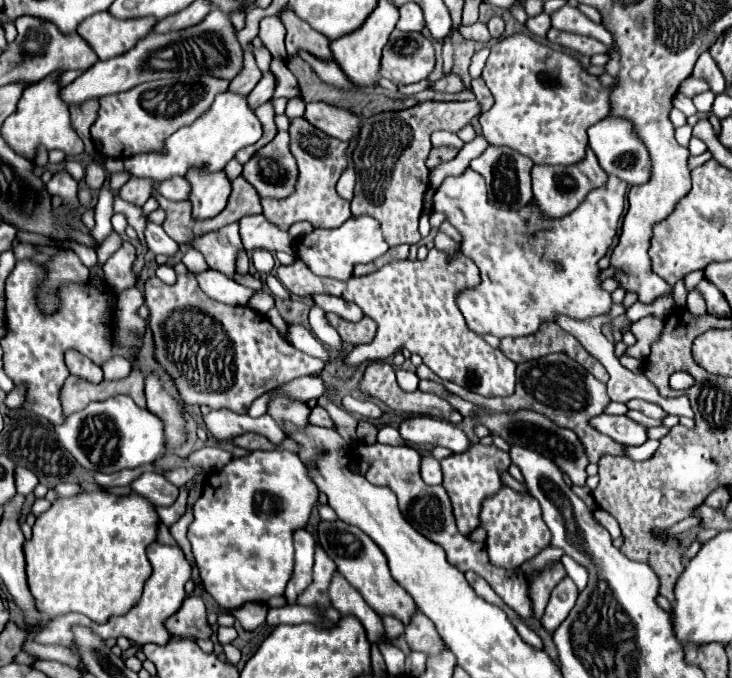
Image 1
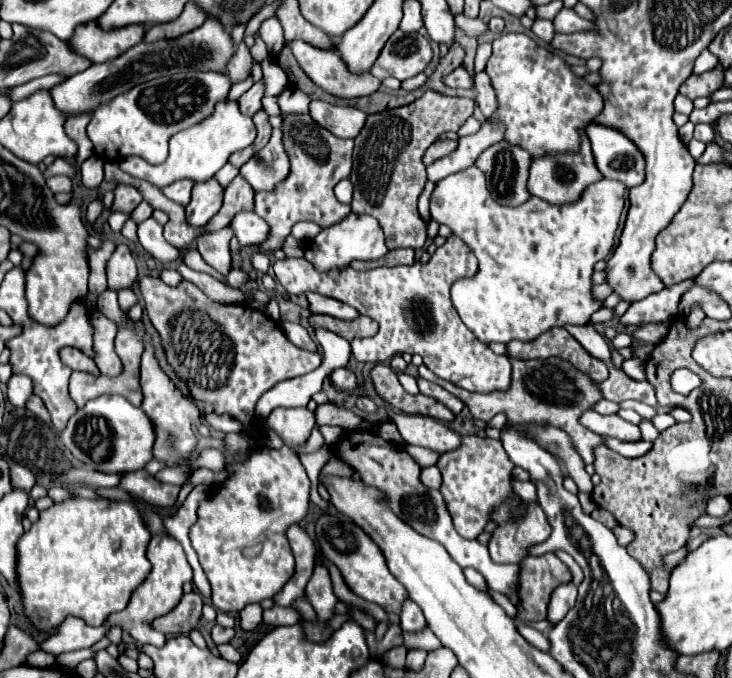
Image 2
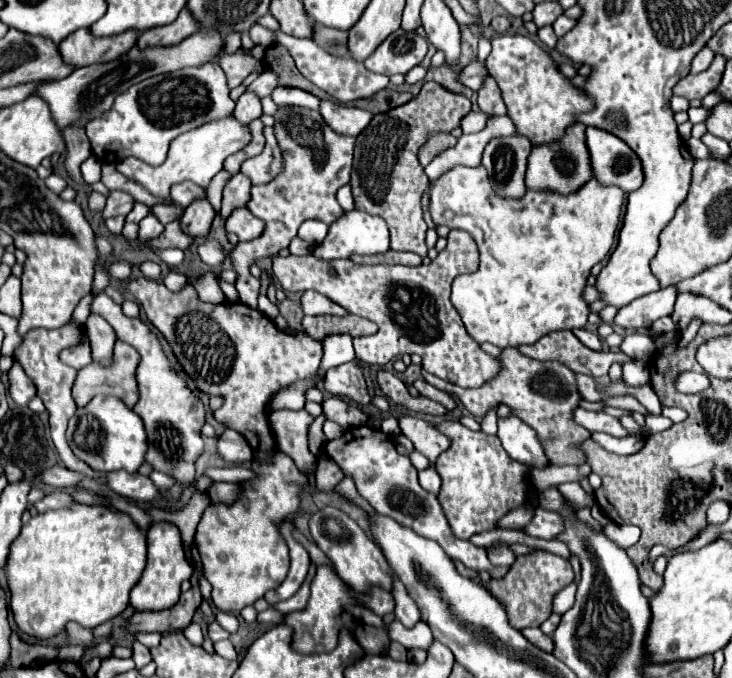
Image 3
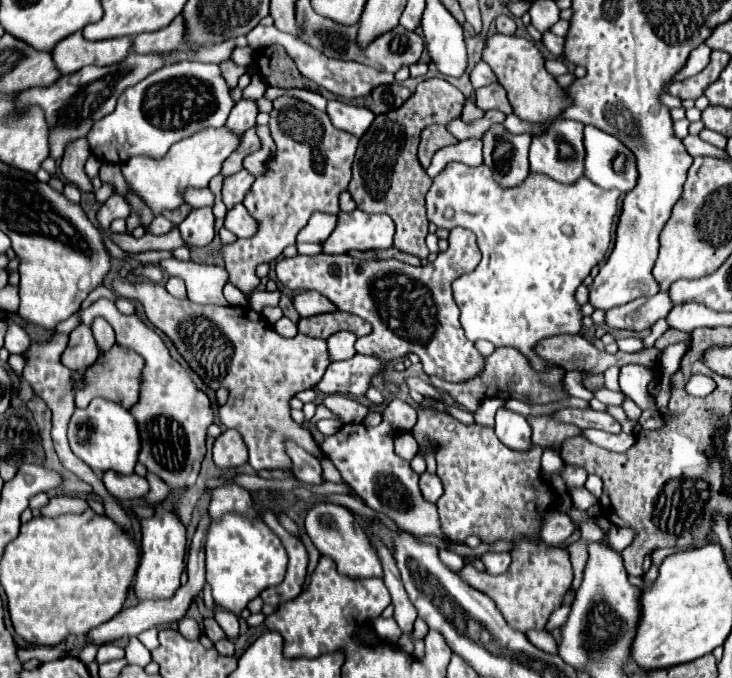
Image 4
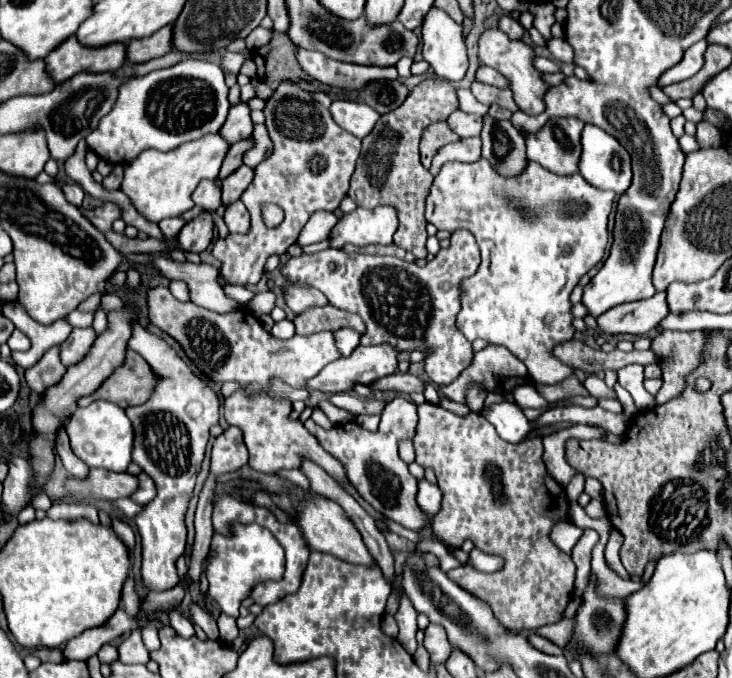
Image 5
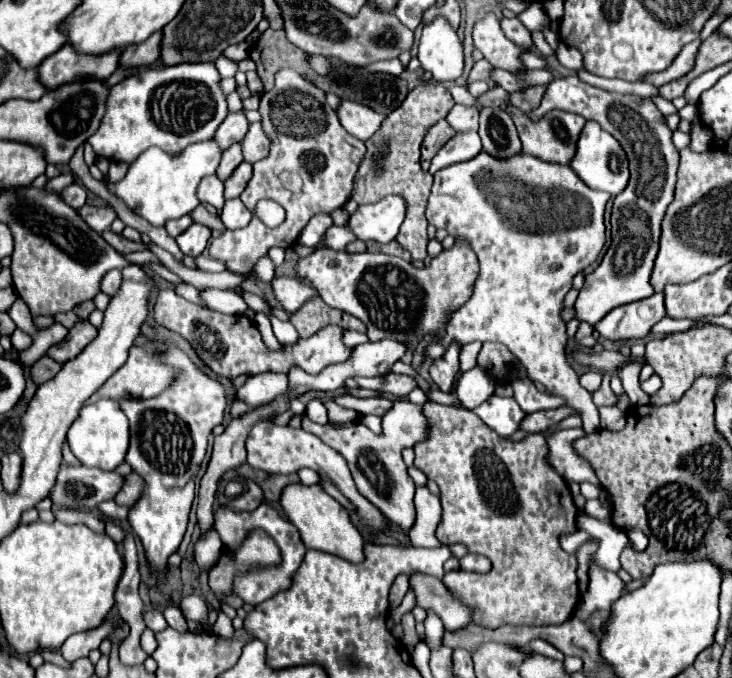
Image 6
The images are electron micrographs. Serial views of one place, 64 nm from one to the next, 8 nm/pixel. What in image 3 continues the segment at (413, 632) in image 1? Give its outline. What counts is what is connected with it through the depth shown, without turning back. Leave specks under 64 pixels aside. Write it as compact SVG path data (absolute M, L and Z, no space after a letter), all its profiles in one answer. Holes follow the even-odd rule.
M392 572L392 596L394 596L394 602L396 602L396 608L394 608L396 618L406 628L412 628L420 620L420 612L418 612L414 600L408 596L404 584L400 584L400 580L398 580L398 576L394 572Z

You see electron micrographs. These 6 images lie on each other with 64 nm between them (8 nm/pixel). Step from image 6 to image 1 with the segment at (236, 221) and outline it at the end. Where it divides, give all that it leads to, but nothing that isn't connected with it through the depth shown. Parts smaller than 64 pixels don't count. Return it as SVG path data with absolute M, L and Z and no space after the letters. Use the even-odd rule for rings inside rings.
M260 214L244 216L238 224L240 224L242 246L246 250L254 250L254 248L264 248L270 252L284 250L284 252L296 256L294 238L288 232L274 228L274 224L270 224L264 216L260 216Z

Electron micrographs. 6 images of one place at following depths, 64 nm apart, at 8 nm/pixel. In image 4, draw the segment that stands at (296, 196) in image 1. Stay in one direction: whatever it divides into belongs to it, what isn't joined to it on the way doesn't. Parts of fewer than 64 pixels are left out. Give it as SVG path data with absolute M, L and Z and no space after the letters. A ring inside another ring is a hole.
M288 94L278 96L272 104L274 108L268 126L276 142L276 156L270 160L268 172L254 180L242 202L258 222L258 232L250 238L238 238L232 244L224 244L220 250L228 282L238 286L246 296L250 296L260 284L256 268L282 256L284 248L296 242L298 232L306 226L312 212L340 212L338 198L348 188L358 148L358 138L334 128L326 112L320 112Z

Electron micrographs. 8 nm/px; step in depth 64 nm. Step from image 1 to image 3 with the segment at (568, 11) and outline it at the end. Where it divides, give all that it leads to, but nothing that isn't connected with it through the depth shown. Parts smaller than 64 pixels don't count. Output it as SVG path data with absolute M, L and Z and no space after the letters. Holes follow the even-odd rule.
M564 14L554 22L554 32L558 34L558 36L564 36L568 30L572 30L574 28L574 24L576 24L576 20L570 20L570 18L566 18Z

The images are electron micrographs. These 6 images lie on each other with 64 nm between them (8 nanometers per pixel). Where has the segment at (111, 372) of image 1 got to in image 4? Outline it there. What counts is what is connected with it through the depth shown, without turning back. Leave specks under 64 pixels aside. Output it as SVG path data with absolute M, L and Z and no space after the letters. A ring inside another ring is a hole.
M96 318L96 320L94 320L92 332L94 332L94 338L96 338L96 342L98 342L98 348L100 348L102 352L108 350L112 344L116 344L112 326L110 326L104 318Z

